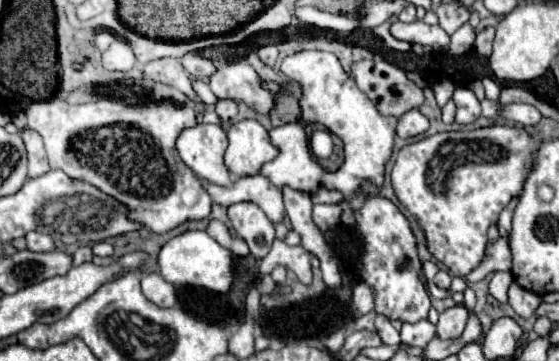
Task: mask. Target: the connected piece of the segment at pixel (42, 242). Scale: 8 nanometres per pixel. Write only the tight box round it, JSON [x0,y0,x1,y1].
[25,232,55,252]

